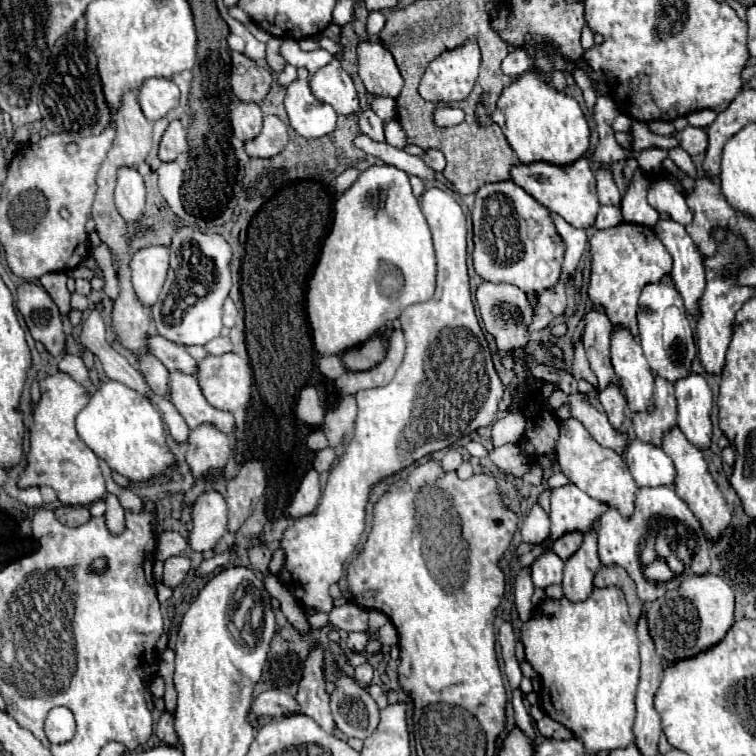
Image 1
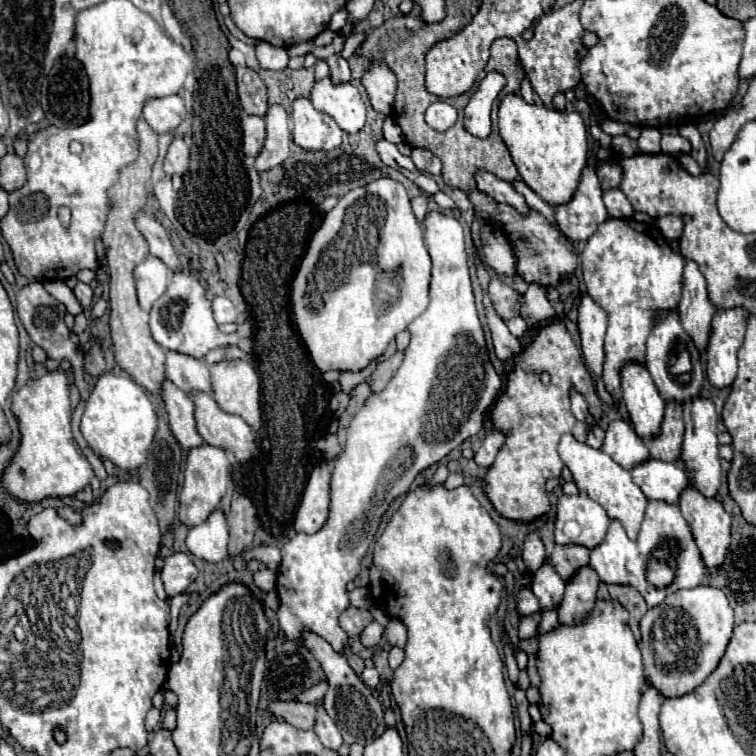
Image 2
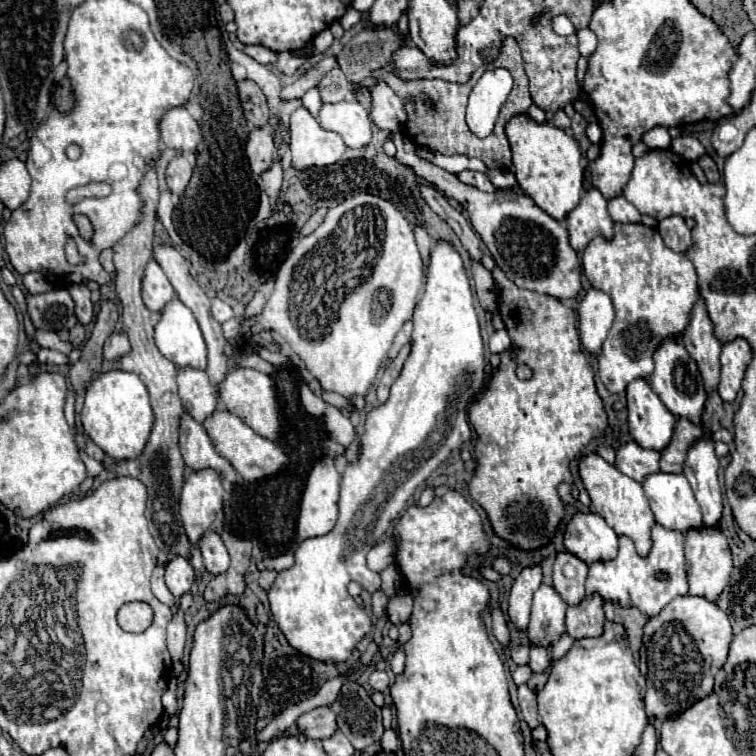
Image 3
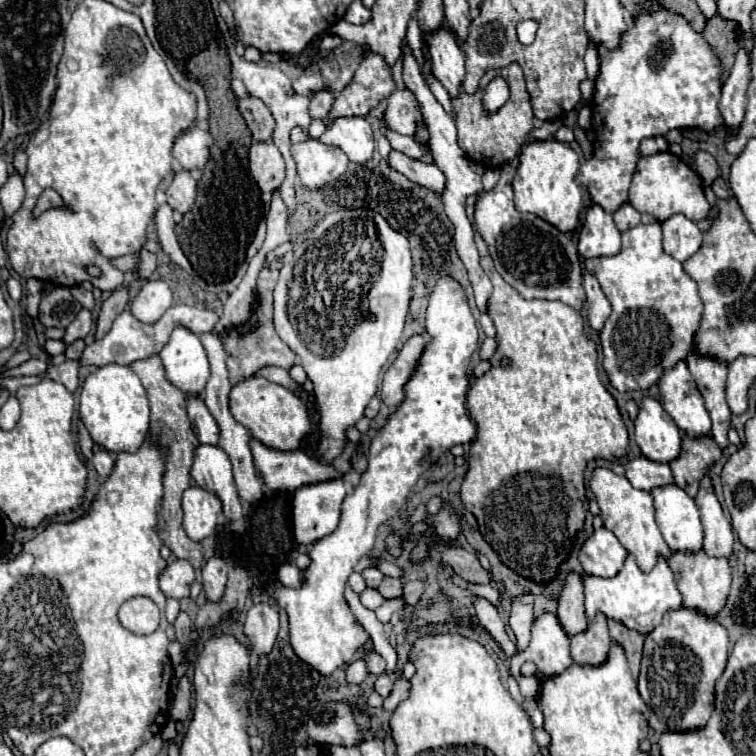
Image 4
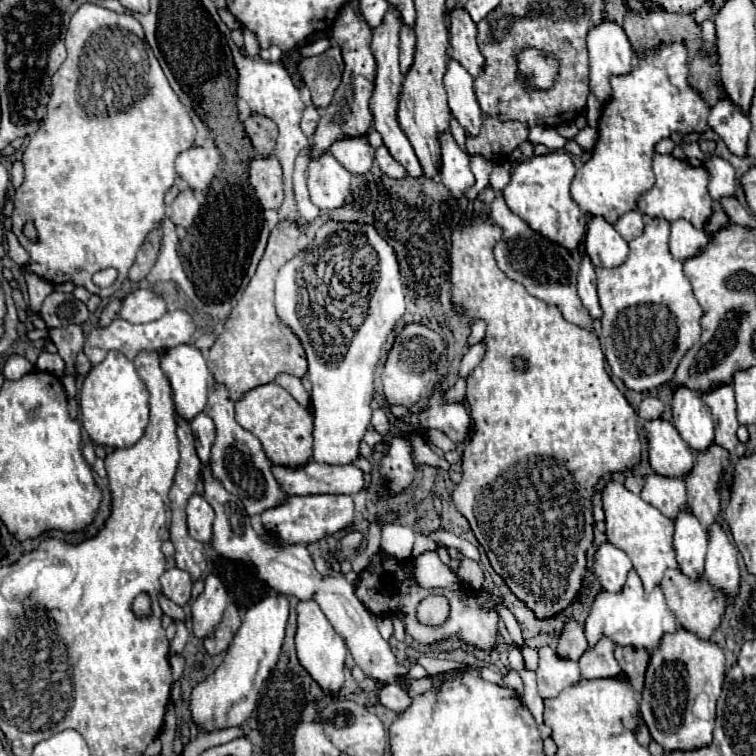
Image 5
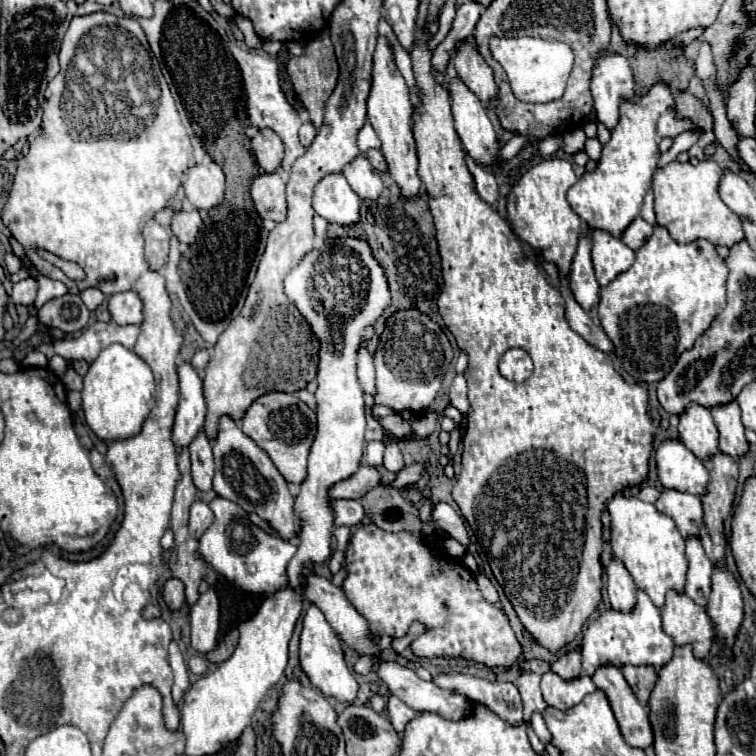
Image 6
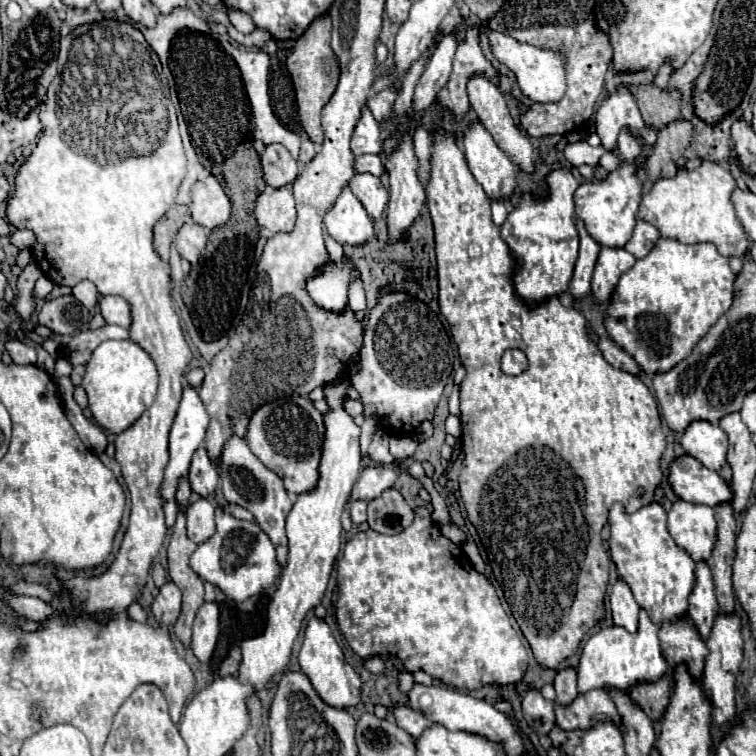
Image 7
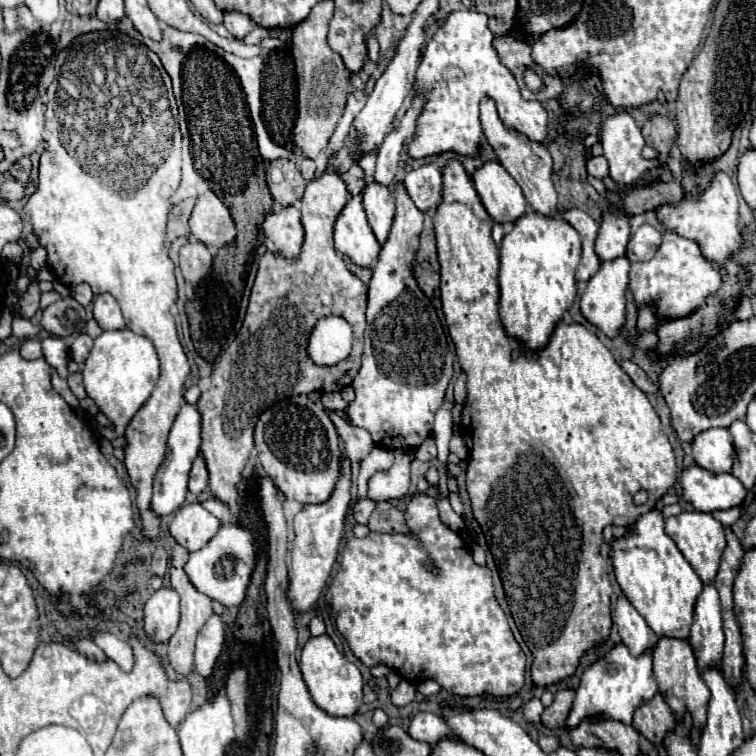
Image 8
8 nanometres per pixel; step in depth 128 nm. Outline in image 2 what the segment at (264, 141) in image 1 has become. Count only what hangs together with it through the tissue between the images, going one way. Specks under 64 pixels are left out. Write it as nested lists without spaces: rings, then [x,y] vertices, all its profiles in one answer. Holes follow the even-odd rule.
[[[270,104],[266,112],[266,144],[260,156],[254,160],[256,170],[268,172],[270,168],[280,166],[290,154],[290,120],[286,110],[280,104]]]

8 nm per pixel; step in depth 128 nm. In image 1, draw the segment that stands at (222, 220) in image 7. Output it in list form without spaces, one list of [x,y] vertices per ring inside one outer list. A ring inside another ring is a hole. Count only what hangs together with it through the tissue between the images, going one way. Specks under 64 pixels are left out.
[[[150,78],[142,84],[138,92],[140,108],[150,122],[164,118],[170,110],[178,106],[178,100],[180,100],[180,88],[172,80]]]

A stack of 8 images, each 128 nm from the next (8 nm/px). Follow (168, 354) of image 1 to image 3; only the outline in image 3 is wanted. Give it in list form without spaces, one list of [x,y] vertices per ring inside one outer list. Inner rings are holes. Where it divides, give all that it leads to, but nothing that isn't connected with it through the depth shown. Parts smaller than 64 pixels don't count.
[[[178,370],[178,392],[186,412],[194,416],[194,420],[198,420],[200,424],[204,424],[206,418],[210,418],[216,410],[216,398],[212,394],[214,386],[210,384],[208,374],[204,370]]]

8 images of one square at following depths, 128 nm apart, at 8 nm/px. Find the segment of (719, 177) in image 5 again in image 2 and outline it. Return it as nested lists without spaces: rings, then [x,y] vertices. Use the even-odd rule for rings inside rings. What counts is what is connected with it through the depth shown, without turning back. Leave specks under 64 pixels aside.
[[[664,136],[662,138],[662,152],[670,154],[670,156],[682,156],[682,154],[690,154],[692,144],[682,138],[682,136]]]

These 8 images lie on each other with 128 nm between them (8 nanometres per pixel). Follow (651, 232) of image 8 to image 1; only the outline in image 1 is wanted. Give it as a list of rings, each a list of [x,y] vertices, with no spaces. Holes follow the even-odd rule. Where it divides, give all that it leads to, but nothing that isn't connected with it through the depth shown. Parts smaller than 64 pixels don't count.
[[[598,170],[596,172],[596,182],[598,182],[598,198],[600,204],[612,204],[616,208],[620,208],[622,202],[622,194],[618,192],[612,176],[608,170]]]

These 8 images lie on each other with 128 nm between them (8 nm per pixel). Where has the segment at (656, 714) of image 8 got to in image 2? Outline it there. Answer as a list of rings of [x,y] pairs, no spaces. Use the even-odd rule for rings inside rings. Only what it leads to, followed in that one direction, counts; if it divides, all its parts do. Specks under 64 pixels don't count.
[[[600,584],[598,598],[600,600],[614,600],[628,610],[628,614],[630,614],[628,626],[634,632],[636,640],[640,642],[640,620],[648,610],[644,598],[632,586],[614,586],[614,584]]]

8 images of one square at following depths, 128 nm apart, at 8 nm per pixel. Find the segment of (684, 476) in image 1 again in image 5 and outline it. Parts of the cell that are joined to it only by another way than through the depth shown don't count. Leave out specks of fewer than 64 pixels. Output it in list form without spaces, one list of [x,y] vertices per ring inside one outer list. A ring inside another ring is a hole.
[[[666,570],[662,580],[662,592],[666,596],[666,604],[670,612],[674,612],[680,628],[690,628],[696,636],[702,636],[702,640],[710,640],[710,636],[718,630],[722,614],[724,614],[724,594],[716,592],[706,578],[690,580],[680,570]]]

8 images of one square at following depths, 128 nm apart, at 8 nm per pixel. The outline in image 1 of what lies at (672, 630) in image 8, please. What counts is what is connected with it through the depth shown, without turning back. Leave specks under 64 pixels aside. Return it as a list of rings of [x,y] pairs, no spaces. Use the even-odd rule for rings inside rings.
[[[576,418],[560,422],[560,438],[556,444],[556,452],[558,452],[558,464],[572,484],[576,484],[594,500],[600,500],[610,508],[616,508],[622,516],[630,516],[630,512],[634,512],[634,496],[638,494],[638,486],[634,484],[626,468],[626,462],[614,450],[602,448],[586,432],[582,422],[578,422]]]

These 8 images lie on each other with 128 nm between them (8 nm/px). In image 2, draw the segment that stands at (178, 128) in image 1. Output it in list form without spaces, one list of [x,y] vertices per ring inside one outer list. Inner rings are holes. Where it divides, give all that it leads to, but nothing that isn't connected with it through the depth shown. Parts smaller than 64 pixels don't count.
[[[176,136],[174,142],[170,144],[166,160],[164,160],[166,176],[184,176],[188,170],[188,156],[190,156],[190,150],[188,150],[186,142],[180,136]]]

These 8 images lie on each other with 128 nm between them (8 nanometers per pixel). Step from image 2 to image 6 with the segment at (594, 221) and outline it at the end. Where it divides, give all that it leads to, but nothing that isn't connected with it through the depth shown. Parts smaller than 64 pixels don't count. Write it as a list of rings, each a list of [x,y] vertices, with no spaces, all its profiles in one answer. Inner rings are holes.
[[[594,230],[592,240],[594,240],[592,264],[594,264],[596,280],[600,286],[610,284],[610,280],[614,280],[614,276],[626,272],[634,264],[634,260],[636,260],[634,250],[630,250],[622,240],[618,240],[602,230]]]

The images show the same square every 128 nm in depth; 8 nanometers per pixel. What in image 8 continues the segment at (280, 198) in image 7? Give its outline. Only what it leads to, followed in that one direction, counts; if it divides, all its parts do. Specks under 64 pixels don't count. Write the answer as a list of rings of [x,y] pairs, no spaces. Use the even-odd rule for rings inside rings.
[[[288,206],[288,208],[276,208],[276,212],[268,214],[262,230],[268,240],[274,244],[274,252],[278,256],[296,260],[298,252],[302,252],[302,218],[300,218],[300,206]]]

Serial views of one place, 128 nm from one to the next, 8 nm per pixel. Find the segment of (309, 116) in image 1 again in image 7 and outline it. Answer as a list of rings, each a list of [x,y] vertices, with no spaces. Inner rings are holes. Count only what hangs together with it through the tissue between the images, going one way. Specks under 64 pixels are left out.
[[[344,188],[336,204],[324,216],[326,232],[340,244],[358,246],[374,238],[374,222],[368,218],[360,200]]]

